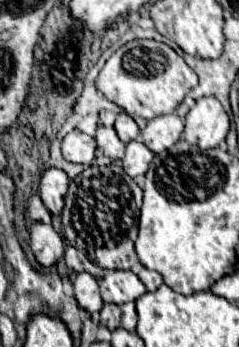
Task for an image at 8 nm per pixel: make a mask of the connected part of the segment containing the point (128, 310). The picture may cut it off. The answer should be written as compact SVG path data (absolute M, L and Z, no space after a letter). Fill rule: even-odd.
M125 303L125 305L121 305L121 311L123 311L121 325L123 325L127 331L135 331L135 325L137 325L137 311L135 311L135 303Z

